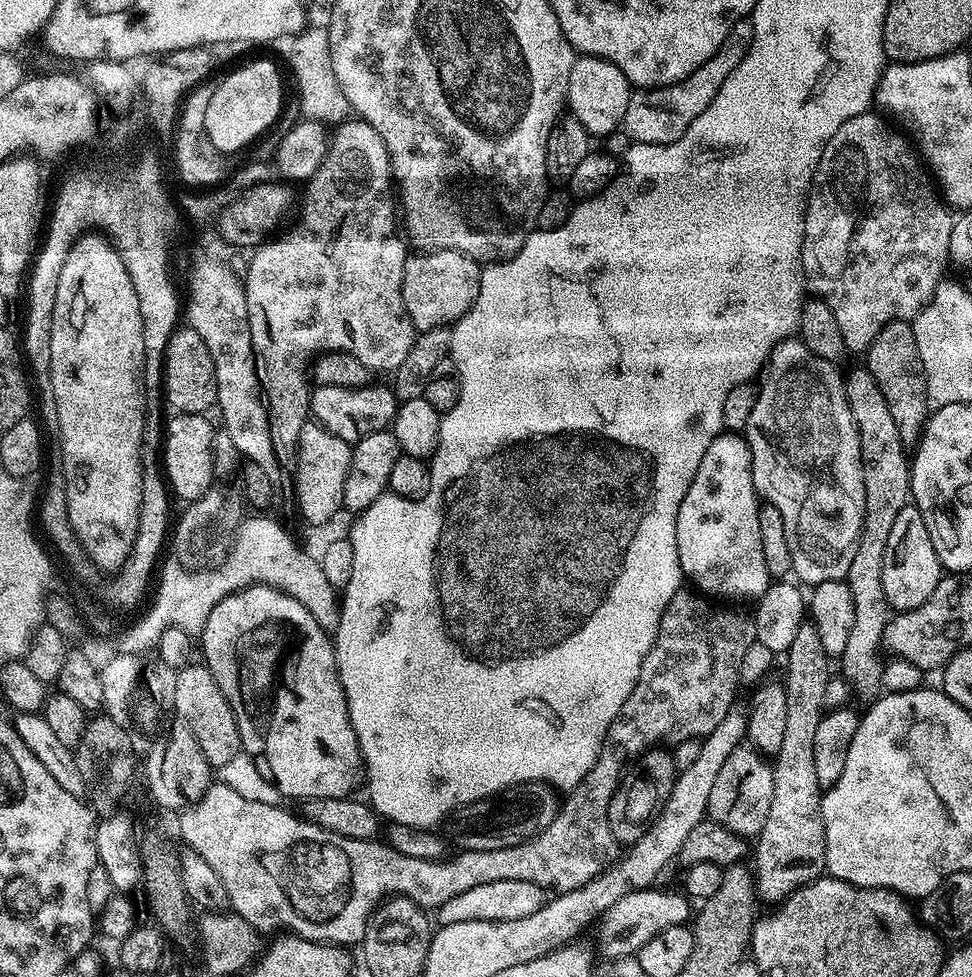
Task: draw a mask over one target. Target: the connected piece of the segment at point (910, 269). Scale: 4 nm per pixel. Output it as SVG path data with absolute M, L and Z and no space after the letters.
M872 110L858 114L858 118L850 118L850 122L842 122L838 134L834 134L834 138L830 138L830 142L818 162L816 173L812 179L812 188L808 191L808 209L804 211L804 245L800 251L804 278L807 287L811 291L813 288L816 291L813 293L819 299L824 300L826 306L830 306L830 310L834 310L834 319L838 321L838 330L842 330L844 346L849 353L867 353L869 346L872 345L878 334L878 330L882 330L882 326L886 326L895 320L909 322L915 320L920 311L930 302L930 298L937 286L940 285L940 281L945 279L944 267L950 264L948 247L950 246L950 230L954 219L953 213L944 203L939 191L934 187L929 173L922 167L913 145L907 139L904 141L891 126L893 127L883 115Z

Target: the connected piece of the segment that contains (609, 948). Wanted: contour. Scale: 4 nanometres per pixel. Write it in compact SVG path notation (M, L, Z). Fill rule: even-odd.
M653 886L644 888L641 892L626 894L626 898L610 906L610 910L603 917L604 926L600 930L600 948L605 952L605 957L635 957L640 948L646 946L650 938L654 938L654 934L662 934L662 930L670 926L689 923L694 912L689 897L680 890L659 892L658 889L659 887Z

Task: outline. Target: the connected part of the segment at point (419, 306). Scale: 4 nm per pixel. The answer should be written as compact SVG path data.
M437 248L420 251L424 252L418 253L417 256L416 253L409 255L402 274L402 302L406 306L406 314L410 314L410 322L416 327L417 333L435 328L447 328L455 325L457 320L461 320L470 310L470 306L474 306L474 298L478 298L482 271L481 265L477 261L458 250Z

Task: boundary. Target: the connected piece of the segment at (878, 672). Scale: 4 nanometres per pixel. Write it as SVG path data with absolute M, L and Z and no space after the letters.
M867 366L852 368L846 372L844 393L860 439L866 510L864 525L846 577L850 594L854 597L854 626L850 629L846 650L839 656L838 664L844 667L842 675L857 697L876 698L882 692L885 661L880 660L880 652L882 653L884 631L894 615L886 602L886 590L882 590L882 557L886 554L890 530L898 519L898 510L902 510L902 506L910 502L912 469L909 453L898 434L898 426L894 426L894 418L890 415L890 406L886 404L886 398L882 396L882 390L878 390L878 382L874 382L874 374L870 374Z

